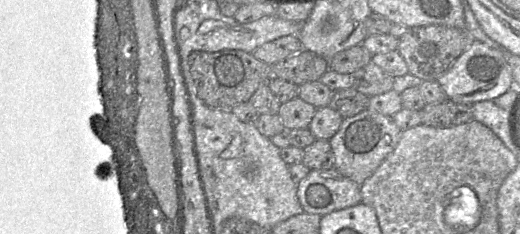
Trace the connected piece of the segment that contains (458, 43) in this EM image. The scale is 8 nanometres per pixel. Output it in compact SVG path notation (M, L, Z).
M442 25L412 27L399 38L397 51L404 59L409 74L422 81L437 81L468 48L471 41L464 29Z

